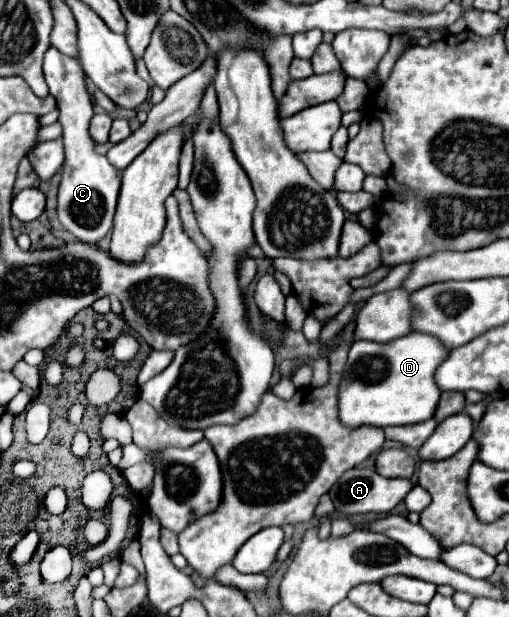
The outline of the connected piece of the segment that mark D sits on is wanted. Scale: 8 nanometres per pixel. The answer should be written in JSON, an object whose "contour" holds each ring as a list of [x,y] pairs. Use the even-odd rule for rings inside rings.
{"contour":[[[409,333],[389,343],[355,341],[349,349],[347,371],[339,385],[339,419],[347,427],[375,425],[413,425],[433,417],[441,389],[435,383],[435,367],[439,367],[449,349],[431,335]]]}

